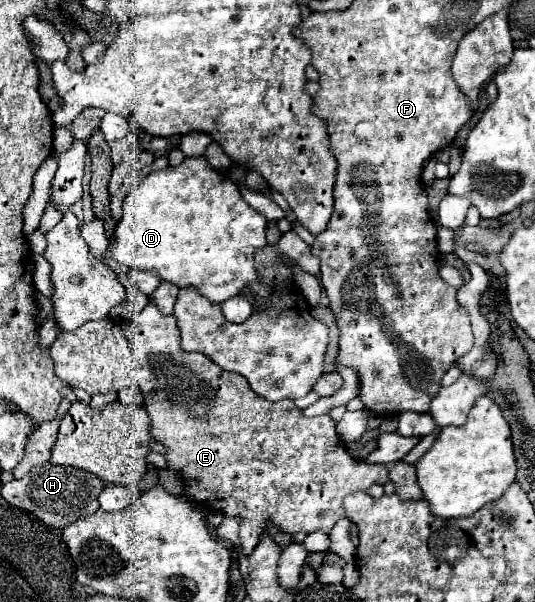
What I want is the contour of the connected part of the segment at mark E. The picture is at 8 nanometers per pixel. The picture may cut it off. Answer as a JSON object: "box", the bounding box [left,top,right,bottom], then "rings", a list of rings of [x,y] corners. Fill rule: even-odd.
{"box":[122,297,390,553],"rings":[[[148,297],[148,305],[138,313],[138,317],[132,323],[124,323],[122,325],[124,335],[128,339],[130,349],[136,353],[136,357],[140,359],[140,375],[138,375],[138,385],[144,393],[144,409],[152,421],[152,437],[156,441],[160,441],[162,445],[166,445],[168,453],[164,455],[170,469],[178,469],[186,481],[186,495],[190,495],[194,501],[202,501],[208,503],[212,511],[218,511],[222,515],[240,515],[244,519],[244,525],[240,527],[240,541],[242,541],[242,549],[244,553],[250,553],[254,549],[254,543],[258,543],[260,535],[266,531],[266,521],[276,523],[282,531],[286,533],[312,533],[312,531],[324,531],[330,533],[332,525],[346,517],[346,509],[344,509],[344,497],[350,493],[358,493],[358,491],[368,491],[372,485],[386,485],[390,481],[388,477],[388,467],[386,465],[376,465],[376,463],[368,463],[368,461],[356,461],[352,459],[346,449],[342,439],[336,433],[336,423],[332,421],[330,415],[320,415],[320,417],[306,417],[302,413],[302,409],[298,409],[294,405],[294,401],[290,399],[282,399],[282,401],[266,401],[264,397],[260,397],[258,393],[254,393],[248,385],[246,379],[242,379],[236,373],[224,371],[218,365],[214,365],[204,353],[188,353],[180,347],[180,329],[176,325],[176,317],[174,315],[162,315],[160,309],[156,307],[154,299]]]}

